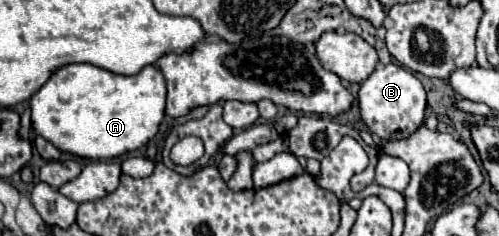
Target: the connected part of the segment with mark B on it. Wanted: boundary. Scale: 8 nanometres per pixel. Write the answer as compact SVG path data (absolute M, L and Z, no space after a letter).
M390 63L378 67L358 89L356 105L360 109L360 117L370 129L370 133L378 135L384 141L404 139L412 135L424 123L426 111L426 91L422 83L402 65Z

